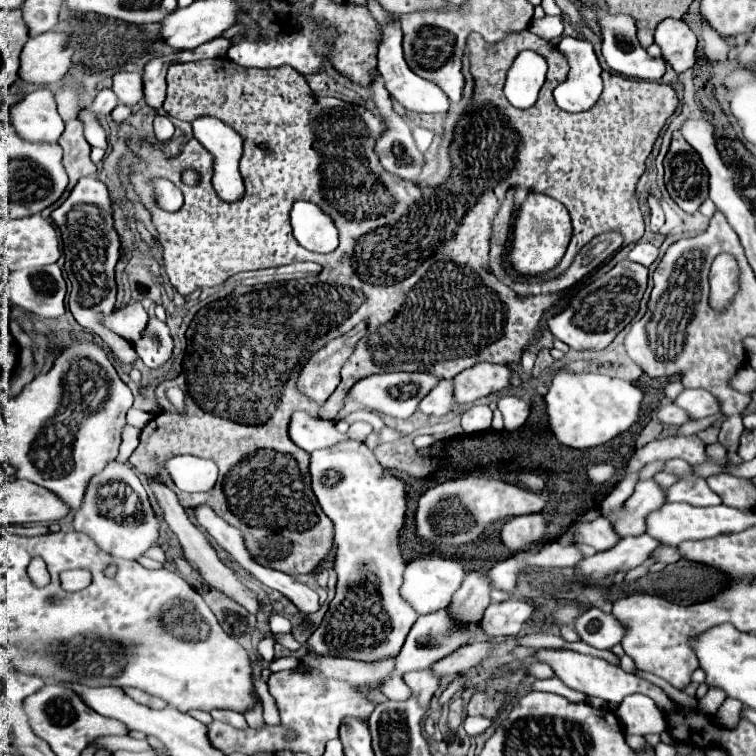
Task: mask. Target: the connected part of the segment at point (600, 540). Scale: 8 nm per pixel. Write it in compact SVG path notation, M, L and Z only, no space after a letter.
M599 516L597 520L587 522L587 524L579 524L575 528L575 538L579 544L589 544L597 552L609 550L611 546L615 546L619 542L619 536L615 534L611 520L605 516Z

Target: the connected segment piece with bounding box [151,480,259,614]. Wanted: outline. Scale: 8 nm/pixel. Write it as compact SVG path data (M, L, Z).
M153 480L151 482L151 488L153 488L153 492L155 492L155 498L157 498L157 502L159 502L159 506L163 508L163 512L165 512L165 522L169 524L169 528L177 534L177 538L179 538L179 544L181 544L181 548L185 550L185 556L191 560L191 562L195 562L197 566L199 566L199 570L201 570L201 574L203 574L203 578L205 578L205 582L209 584L209 586L213 586L213 588L217 588L217 590L221 590L223 594L227 594L229 598L233 598L233 600L237 600L241 606L245 606L251 614L257 614L257 608L259 608L259 600L257 600L257 594L253 592L253 590L249 590L239 578L237 578L237 574L231 570L231 568L227 568L221 560L219 560L219 556L217 556L217 552L215 552L215 548L211 546L211 542L205 538L205 534L189 520L189 514L185 512L185 508L177 502L177 496L173 494L173 490L169 490L167 486L163 486L159 480Z

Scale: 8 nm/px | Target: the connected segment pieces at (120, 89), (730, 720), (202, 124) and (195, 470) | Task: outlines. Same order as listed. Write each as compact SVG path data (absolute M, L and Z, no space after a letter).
M119 72L113 76L113 92L121 104L137 104L143 98L143 80L139 72Z
M727 697L715 715L717 723L725 728L734 728L740 720L742 708L739 700Z
M213 116L193 120L193 136L213 154L215 176L213 184L225 202L235 202L243 196L243 180L239 178L239 158L243 138L231 126Z
M173 456L165 462L173 484L183 492L207 492L217 480L217 466L213 460L197 456Z

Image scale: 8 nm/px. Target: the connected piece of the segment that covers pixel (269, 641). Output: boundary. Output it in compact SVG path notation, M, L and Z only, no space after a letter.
M270 636L261 640L258 644L258 652L261 657L266 662L271 662L274 659L274 644L276 643L274 636Z

